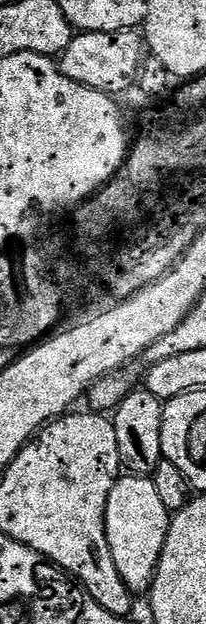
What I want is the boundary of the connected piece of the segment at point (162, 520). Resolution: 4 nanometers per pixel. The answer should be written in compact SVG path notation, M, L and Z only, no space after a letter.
M126 473L119 477L116 485L112 485L106 506L108 549L112 553L112 561L116 561L116 573L120 573L130 592L146 593L154 584L154 574L164 553L171 518L172 512L164 509L160 502L153 478Z

